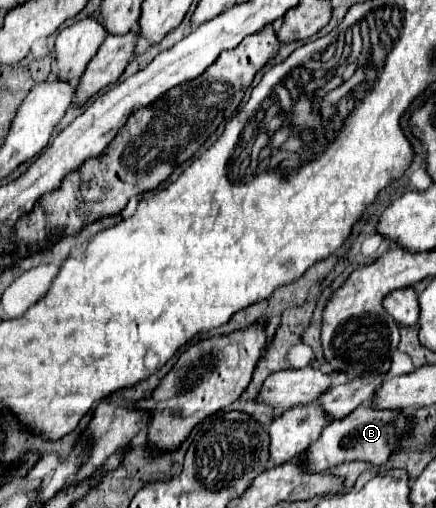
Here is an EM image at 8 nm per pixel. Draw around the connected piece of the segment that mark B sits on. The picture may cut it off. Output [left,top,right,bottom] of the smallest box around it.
[300,406,410,472]

